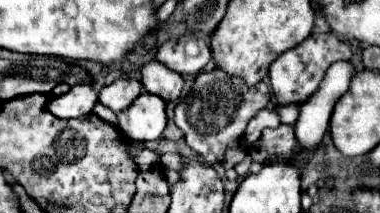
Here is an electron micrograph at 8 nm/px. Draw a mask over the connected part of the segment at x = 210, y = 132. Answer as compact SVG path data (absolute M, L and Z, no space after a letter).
M221 69L199 73L189 95L175 107L175 125L183 131L187 145L199 153L207 165L221 163L231 147L239 147L243 131L251 117L265 109L271 99L271 89L265 83L247 87L239 77L229 77Z

